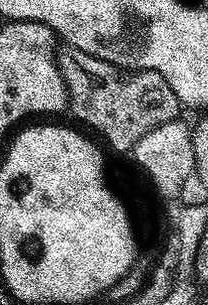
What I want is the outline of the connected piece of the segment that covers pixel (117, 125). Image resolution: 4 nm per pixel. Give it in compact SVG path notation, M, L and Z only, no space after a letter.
M69 46L59 47L56 55L66 92L70 95L69 115L74 115L79 125L87 124L82 126L91 133L99 132L106 139L107 149L133 153L136 142L140 142L148 130L156 130L156 126L164 126L164 122L179 119L180 105L176 94L160 74L152 70L123 70Z

